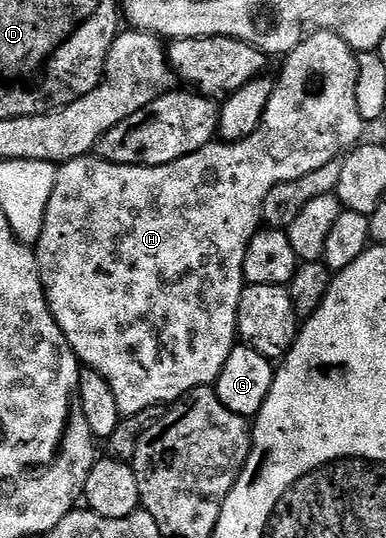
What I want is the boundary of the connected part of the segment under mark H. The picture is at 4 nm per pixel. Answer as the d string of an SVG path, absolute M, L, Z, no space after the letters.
M313 32L300 46L296 46L296 50L292 50L281 64L282 73L276 76L274 93L268 102L268 110L264 114L261 126L256 130L256 134L240 142L211 142L200 150L184 158L176 158L176 162L168 162L164 166L113 164L97 154L91 154L76 158L58 168L56 186L52 190L52 198L48 198L42 233L36 245L38 273L42 275L48 306L60 330L68 338L70 349L85 367L96 370L106 379L108 386L112 386L112 394L116 394L116 406L122 417L138 415L157 404L169 406L192 390L213 385L217 381L220 370L224 370L224 362L228 362L228 354L232 354L239 339L238 307L244 287L244 254L248 250L250 239L259 227L268 190L272 190L272 186L280 182L312 174L312 170L320 170L320 166L328 166L328 162L339 159L363 139L364 121L359 108L356 107L358 56L354 49L348 46L348 42L341 40L335 32Z

